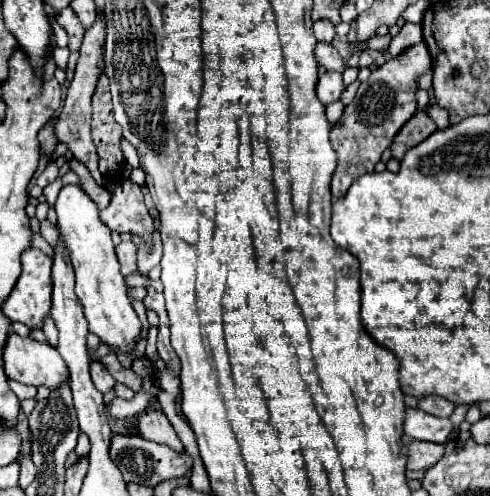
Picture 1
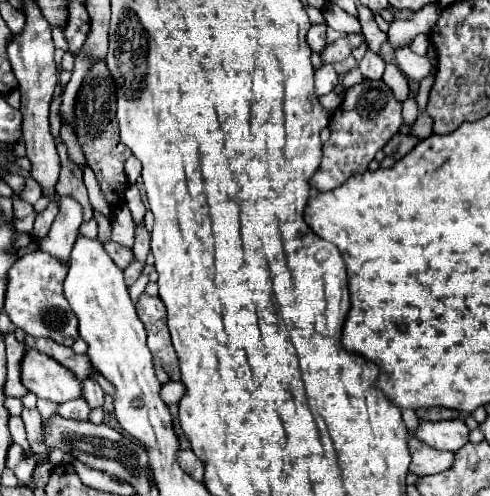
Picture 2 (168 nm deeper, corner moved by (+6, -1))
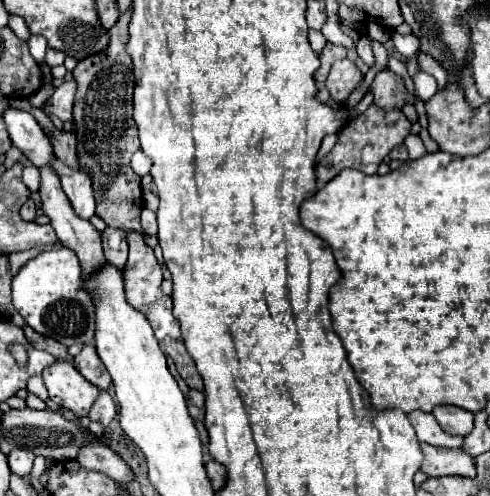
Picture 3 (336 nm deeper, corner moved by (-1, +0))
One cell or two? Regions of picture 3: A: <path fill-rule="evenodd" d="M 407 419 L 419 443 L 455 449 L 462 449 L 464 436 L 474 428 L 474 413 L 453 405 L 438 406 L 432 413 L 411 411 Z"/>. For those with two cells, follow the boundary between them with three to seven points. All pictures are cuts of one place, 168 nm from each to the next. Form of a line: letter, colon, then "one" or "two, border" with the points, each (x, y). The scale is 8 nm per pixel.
A: two, border (432, 412), (432, 416), (446, 433), (460, 434), (463, 437)

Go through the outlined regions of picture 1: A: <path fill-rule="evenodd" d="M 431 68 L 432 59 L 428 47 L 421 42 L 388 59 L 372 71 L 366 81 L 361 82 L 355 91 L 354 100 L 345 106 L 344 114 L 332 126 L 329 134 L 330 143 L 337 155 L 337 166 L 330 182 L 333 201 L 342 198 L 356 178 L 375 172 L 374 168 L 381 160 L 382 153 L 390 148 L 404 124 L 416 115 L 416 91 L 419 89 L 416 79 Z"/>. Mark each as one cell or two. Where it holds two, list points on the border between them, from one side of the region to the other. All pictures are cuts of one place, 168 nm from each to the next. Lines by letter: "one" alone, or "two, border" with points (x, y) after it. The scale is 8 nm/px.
A: one

